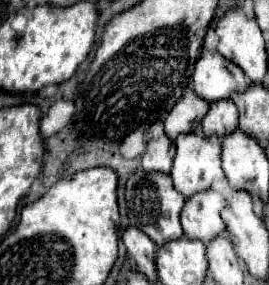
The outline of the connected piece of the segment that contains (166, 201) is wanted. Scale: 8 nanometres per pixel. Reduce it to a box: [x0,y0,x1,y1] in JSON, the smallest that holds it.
[126,168,184,246]

